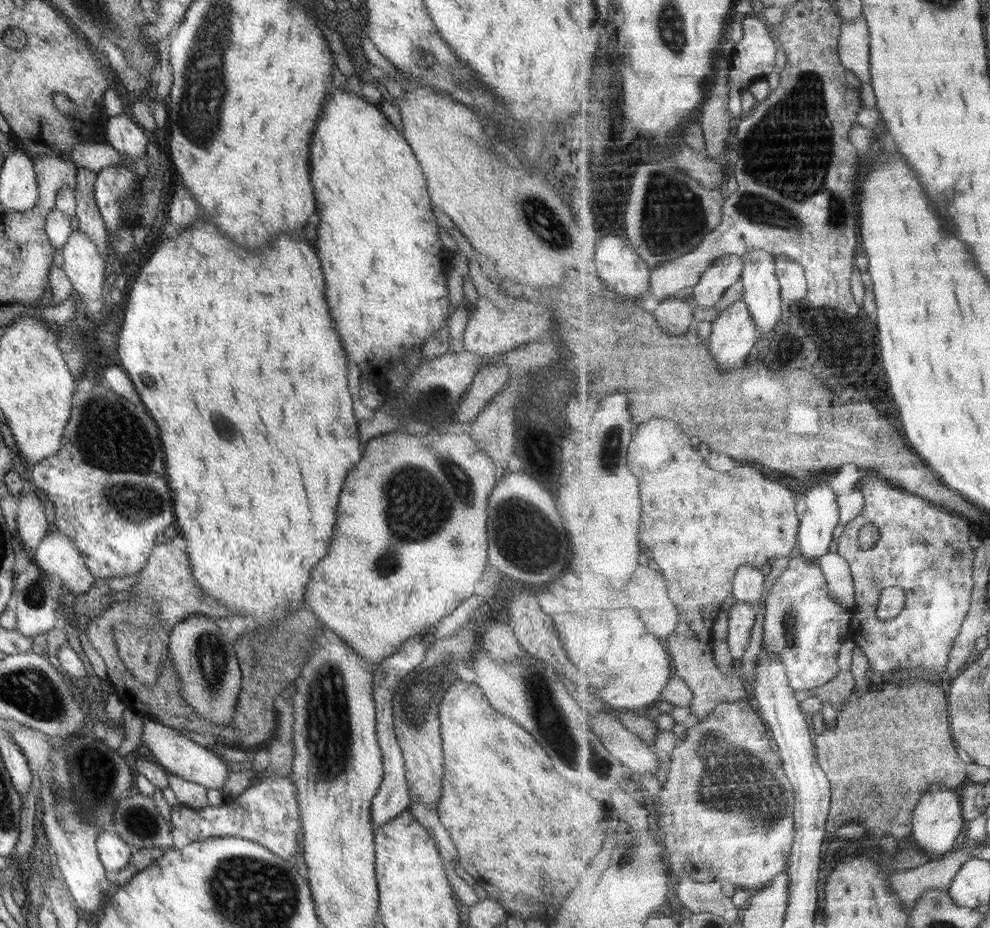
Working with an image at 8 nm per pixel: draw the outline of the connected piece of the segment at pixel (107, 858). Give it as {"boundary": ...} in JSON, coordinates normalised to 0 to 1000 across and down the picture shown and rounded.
{"boundary":[[[96,891],[96,894],[98,894],[98,903],[96,903],[98,927],[108,940],[125,940],[130,929],[130,920],[134,916],[131,916],[130,912],[117,899],[102,897],[102,891]]]}

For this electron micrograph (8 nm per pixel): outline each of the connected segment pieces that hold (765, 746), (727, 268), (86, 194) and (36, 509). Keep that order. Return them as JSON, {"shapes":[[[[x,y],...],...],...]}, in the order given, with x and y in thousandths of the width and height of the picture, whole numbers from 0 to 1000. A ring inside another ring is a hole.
{"shapes":[[[[756,756],[748,759],[728,758],[722,766],[707,776],[707,778],[698,784],[693,786],[693,792],[688,797],[689,802],[685,803],[678,810],[678,820],[674,824],[674,839],[669,850],[665,853],[665,886],[667,903],[673,914],[673,926],[676,927],[678,942],[686,946],[700,946],[706,950],[717,952],[724,949],[737,949],[742,955],[751,955],[753,958],[769,959],[780,952],[787,944],[798,929],[800,912],[804,904],[804,884],[802,883],[802,873],[804,870],[804,855],[800,842],[794,835],[792,820],[788,813],[783,813],[777,795],[777,787],[773,782],[765,767],[759,763]],[[742,894],[751,894],[753,899],[742,899]]],[[[730,275],[722,279],[718,287],[709,295],[706,306],[701,308],[701,322],[699,328],[701,332],[711,332],[712,330],[721,330],[730,321],[735,310],[738,310],[746,301],[749,300],[752,290],[752,280],[744,275]]],[[[77,180],[77,186],[76,186],[76,200],[74,206],[75,209],[75,214],[76,214],[76,235],[78,235],[78,247],[82,248],[82,250],[86,251],[96,263],[97,266],[99,267],[99,270],[101,272],[101,275],[103,276],[103,279],[105,280],[106,284],[106,279],[110,274],[107,274],[107,252],[106,252],[106,241],[103,239],[102,233],[100,232],[100,227],[98,226],[97,220],[96,220],[96,214],[94,211],[94,202],[95,202],[95,196],[97,193],[97,188],[95,185],[92,185],[91,183],[82,181],[82,180]]],[[[25,528],[18,537],[17,569],[14,572],[19,578],[22,589],[28,596],[39,586],[48,571],[43,544],[32,529]]]]}

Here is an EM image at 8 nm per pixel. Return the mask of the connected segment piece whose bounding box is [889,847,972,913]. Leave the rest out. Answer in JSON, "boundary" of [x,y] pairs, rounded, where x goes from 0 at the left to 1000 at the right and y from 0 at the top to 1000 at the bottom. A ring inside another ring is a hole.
{"boundary":[[[969,913],[964,918],[952,923],[944,923],[938,930],[922,936],[901,938],[898,948],[913,974],[916,983],[924,981],[927,970],[937,959],[955,959],[961,957],[961,952],[970,939],[970,935],[982,925]]]}

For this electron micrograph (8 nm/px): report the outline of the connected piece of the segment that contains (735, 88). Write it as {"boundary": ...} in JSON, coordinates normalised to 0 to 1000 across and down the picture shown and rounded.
{"boundary":[[[760,16],[753,17],[748,25],[749,42],[740,50],[739,57],[735,59],[737,123],[740,126],[752,124],[748,120],[748,98],[772,85],[775,80],[787,77],[787,73],[783,71],[787,47],[783,47],[783,42],[779,41],[775,28],[767,19]]]}

